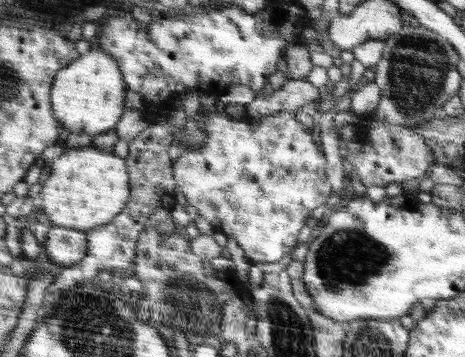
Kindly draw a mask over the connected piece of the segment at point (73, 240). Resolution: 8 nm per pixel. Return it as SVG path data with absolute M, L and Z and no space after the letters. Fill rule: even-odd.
M62 226L50 227L42 245L51 261L63 269L79 263L87 247L85 231Z

